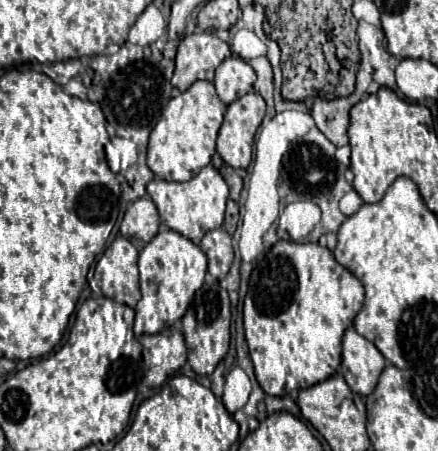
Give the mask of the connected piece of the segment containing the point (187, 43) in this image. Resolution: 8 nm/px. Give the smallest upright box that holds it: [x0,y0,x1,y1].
[172,33,230,91]

